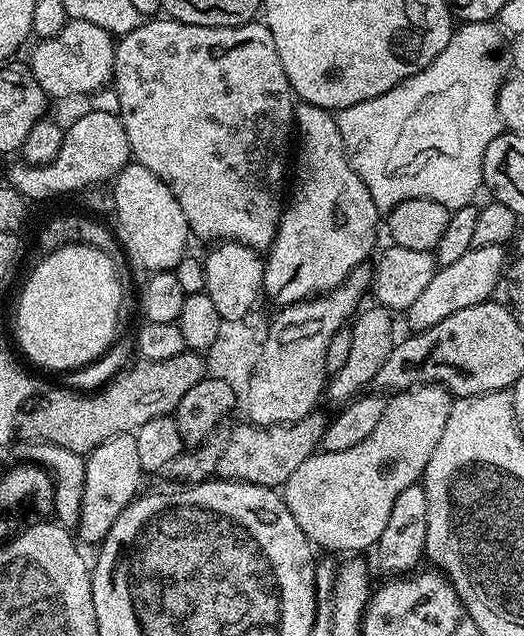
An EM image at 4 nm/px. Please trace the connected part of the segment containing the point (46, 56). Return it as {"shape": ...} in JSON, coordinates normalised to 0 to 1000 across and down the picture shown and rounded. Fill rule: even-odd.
{"shape":[[[128,30],[115,53],[73,63],[67,71],[53,112],[90,153],[164,151],[170,145],[191,143],[200,132],[204,137],[218,124],[219,58],[191,41],[176,41],[176,35]]]}

